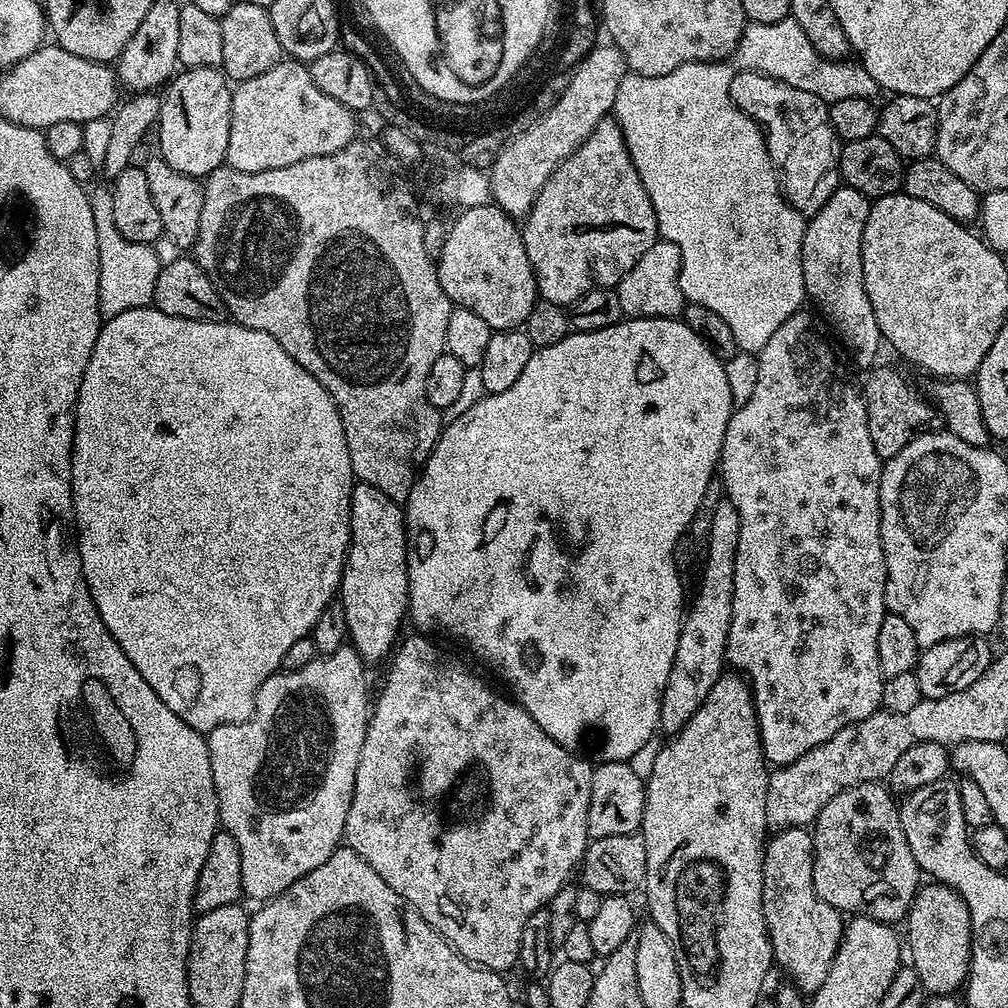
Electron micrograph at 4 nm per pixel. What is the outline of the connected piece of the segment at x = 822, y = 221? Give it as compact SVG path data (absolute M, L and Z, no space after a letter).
M840 186L833 191L832 196L823 206L811 213L804 230L804 241L802 242L802 274L804 275L804 290L809 301L812 300L820 307L819 315L825 321L836 327L840 335L839 343L849 348L856 355L860 364L871 365L876 355L880 352L882 337L878 318L874 318L874 306L870 306L870 298L866 298L866 286L862 278L862 234L866 230L866 218L870 200L865 193L859 192L857 188Z

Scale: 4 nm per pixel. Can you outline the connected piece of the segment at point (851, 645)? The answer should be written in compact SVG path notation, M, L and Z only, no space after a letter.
M796 312L770 336L770 342L758 353L758 382L754 394L745 405L733 411L726 426L726 438L722 442L719 479L724 479L723 495L738 510L738 550L734 558L734 598L732 621L728 635L727 663L732 664L752 689L752 701L756 707L756 725L760 728L760 741L764 747L764 759L769 765L781 766L794 762L816 746L832 738L843 727L860 724L882 708L882 690L886 677L878 666L878 630L886 614L884 587L888 571L880 537L880 470L882 457L870 442L870 426L866 418L866 402L859 383L852 381L846 365L836 353L837 345L828 341L820 329L821 321L808 313Z

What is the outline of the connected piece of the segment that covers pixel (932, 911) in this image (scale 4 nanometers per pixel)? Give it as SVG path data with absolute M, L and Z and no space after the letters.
M928 882L916 893L906 917L906 952L912 955L910 966L917 972L925 993L933 997L951 997L965 987L971 966L971 914L966 902L952 888Z

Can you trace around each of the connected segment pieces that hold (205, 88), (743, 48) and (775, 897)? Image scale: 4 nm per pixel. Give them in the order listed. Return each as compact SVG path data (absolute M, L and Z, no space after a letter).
M184 68L177 71L160 102L159 155L174 170L184 175L207 178L213 170L225 163L231 117L232 88L220 68Z
M791 18L779 20L777 24L749 23L744 29L739 44L736 46L734 60L740 63L739 67L741 69L750 72L761 72L764 76L773 76L774 79L786 82L790 86L812 92L825 102L854 99L856 97L872 98L875 92L878 92L876 81L873 80L863 64L859 62L844 64L848 62L837 62L832 58L822 58L820 53L816 51L816 47L810 42L810 38L806 38L806 34L798 26L798 22Z
M807 827L784 828L765 843L762 874L762 914L770 938L772 959L788 975L785 977L796 985L797 990L805 994L818 991L822 982L826 982L826 974L830 974L830 966L836 957L840 940L844 937L846 923L841 912L830 906L830 902L818 898L814 890L813 855L812 833Z

